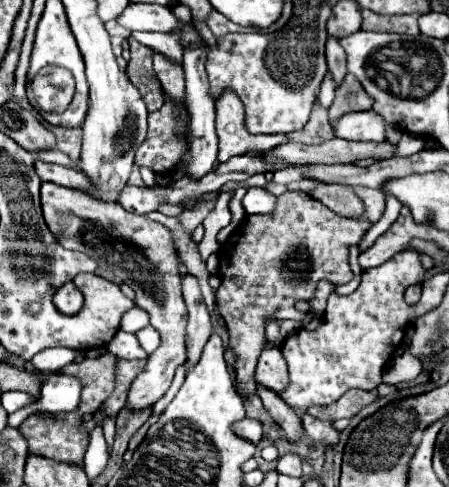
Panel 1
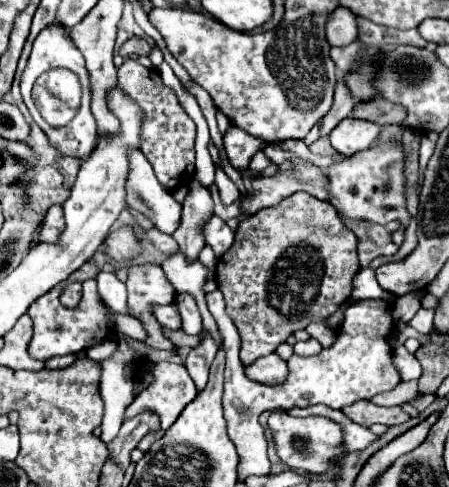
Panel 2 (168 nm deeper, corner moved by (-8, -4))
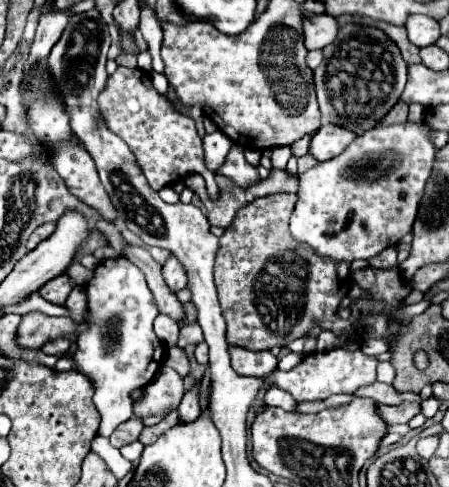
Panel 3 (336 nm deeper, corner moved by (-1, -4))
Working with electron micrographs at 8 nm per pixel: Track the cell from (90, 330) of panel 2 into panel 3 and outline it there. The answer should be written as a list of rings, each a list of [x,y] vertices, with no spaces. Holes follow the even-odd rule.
[[[59,337],[59,339],[47,341],[47,343],[41,347],[41,351],[45,351],[47,355],[61,355],[61,353],[65,353],[69,347],[71,347],[71,341],[65,339],[65,337]]]

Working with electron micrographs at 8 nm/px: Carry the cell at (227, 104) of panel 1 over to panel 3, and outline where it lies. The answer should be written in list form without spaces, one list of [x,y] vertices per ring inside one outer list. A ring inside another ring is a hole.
[[[233,145],[233,149],[229,149],[229,157],[225,159],[225,165],[221,165],[219,175],[225,175],[225,177],[233,179],[241,187],[251,185],[259,179],[257,169],[247,163],[245,149],[239,147],[239,145]]]

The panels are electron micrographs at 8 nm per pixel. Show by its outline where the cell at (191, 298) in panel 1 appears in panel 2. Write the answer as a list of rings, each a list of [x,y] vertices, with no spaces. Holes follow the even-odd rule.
[[[202,331],[202,335],[204,335],[204,341],[202,341],[198,347],[194,347],[194,349],[190,351],[188,359],[186,359],[186,369],[188,369],[190,377],[192,377],[192,381],[196,383],[198,393],[200,393],[200,391],[206,387],[206,383],[208,383],[208,369],[210,369],[210,365],[212,365],[212,359],[214,359],[216,351],[218,351],[214,339],[212,339],[206,331]]]

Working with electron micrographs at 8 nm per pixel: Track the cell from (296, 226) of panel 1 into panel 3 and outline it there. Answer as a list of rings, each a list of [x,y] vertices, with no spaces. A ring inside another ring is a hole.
[[[267,195],[249,203],[237,211],[233,223],[225,229],[225,235],[219,239],[221,249],[215,259],[215,285],[219,291],[219,303],[223,317],[227,321],[227,341],[235,347],[245,347],[249,351],[273,349],[275,345],[285,347],[293,339],[305,335],[313,325],[329,329],[337,335],[353,333],[357,329],[357,319],[337,317],[337,309],[351,289],[351,263],[349,261],[325,261],[317,257],[309,245],[293,241],[289,233],[289,217],[295,209],[297,195]]]

